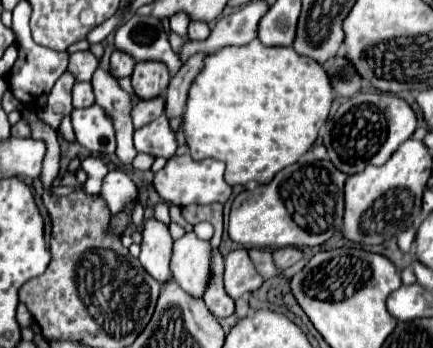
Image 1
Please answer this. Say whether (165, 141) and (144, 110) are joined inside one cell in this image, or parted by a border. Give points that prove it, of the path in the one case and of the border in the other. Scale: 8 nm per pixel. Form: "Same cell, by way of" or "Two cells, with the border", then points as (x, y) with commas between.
Two cells, with the border (134, 130), (141, 129), (141, 127), (144, 127), (145, 125), (152, 123), (153, 121), (155, 121), (155, 119), (158, 119), (162, 114), (164, 114)

